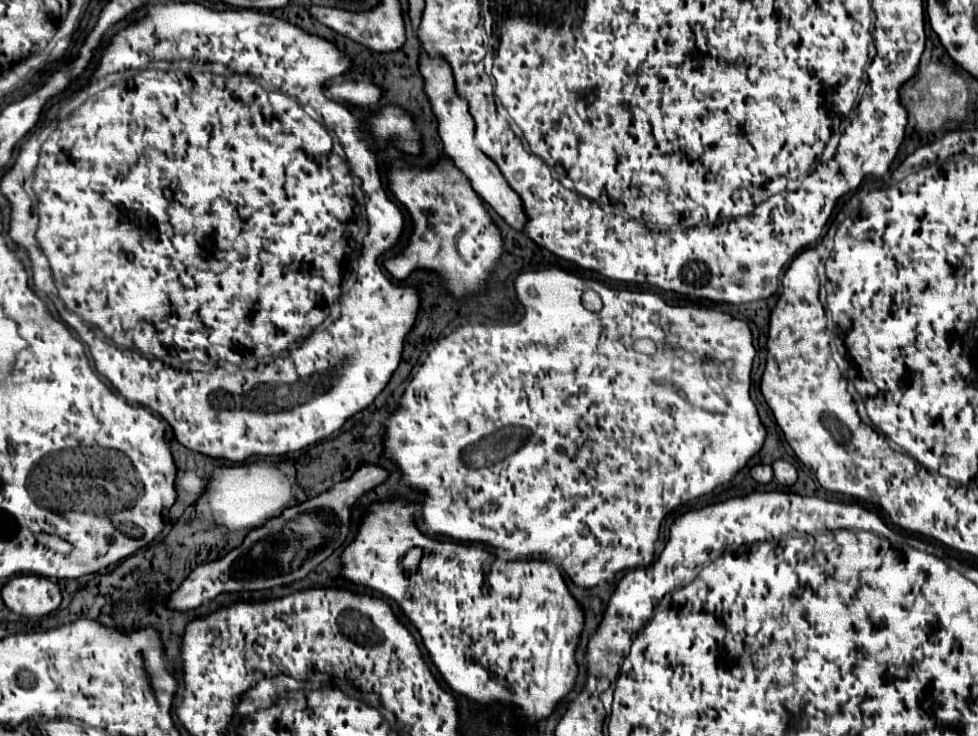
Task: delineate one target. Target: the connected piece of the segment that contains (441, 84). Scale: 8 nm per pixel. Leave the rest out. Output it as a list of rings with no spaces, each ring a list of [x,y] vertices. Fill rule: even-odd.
[[[424,48],[420,52],[420,62],[418,62],[420,74],[424,78],[424,94],[428,96],[432,110],[438,118],[438,134],[442,138],[444,144],[444,152],[454,160],[454,164],[470,178],[472,188],[484,198],[484,202],[496,210],[508,226],[512,226],[514,230],[522,232],[524,230],[524,222],[528,220],[520,202],[520,196],[510,190],[508,182],[502,178],[500,168],[496,166],[496,162],[492,162],[474,142],[474,122],[472,122],[472,114],[468,114],[468,102],[464,102],[464,98],[460,98],[456,94],[456,82],[452,82],[452,70],[448,70],[448,62],[444,62],[444,58],[428,58],[428,54],[424,54]]]

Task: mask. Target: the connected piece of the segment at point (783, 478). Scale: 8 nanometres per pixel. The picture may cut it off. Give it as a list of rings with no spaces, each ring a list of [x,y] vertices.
[[[776,460],[772,464],[774,468],[774,480],[782,486],[792,486],[796,482],[796,468],[792,464],[788,464],[786,460]]]

